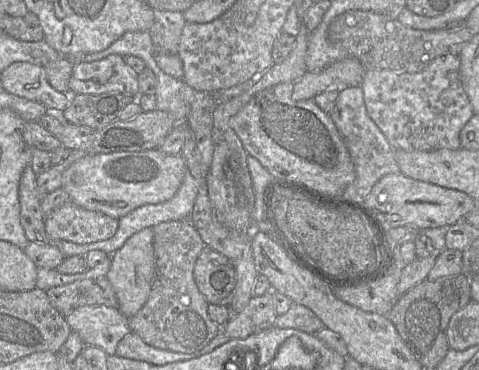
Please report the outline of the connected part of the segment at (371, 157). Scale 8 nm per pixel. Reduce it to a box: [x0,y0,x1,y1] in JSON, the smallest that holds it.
[329,86,401,203]

